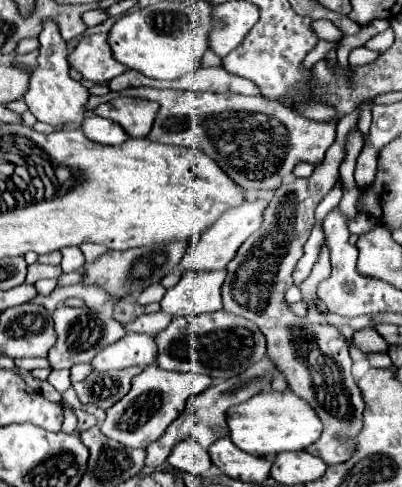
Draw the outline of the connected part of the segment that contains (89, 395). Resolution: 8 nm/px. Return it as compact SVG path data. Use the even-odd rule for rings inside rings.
M128 367L122 371L104 371L104 373L94 371L82 383L76 383L74 389L84 405L90 403L100 409L110 409L130 391L132 377L136 377L136 373L140 371L142 371L140 367Z

